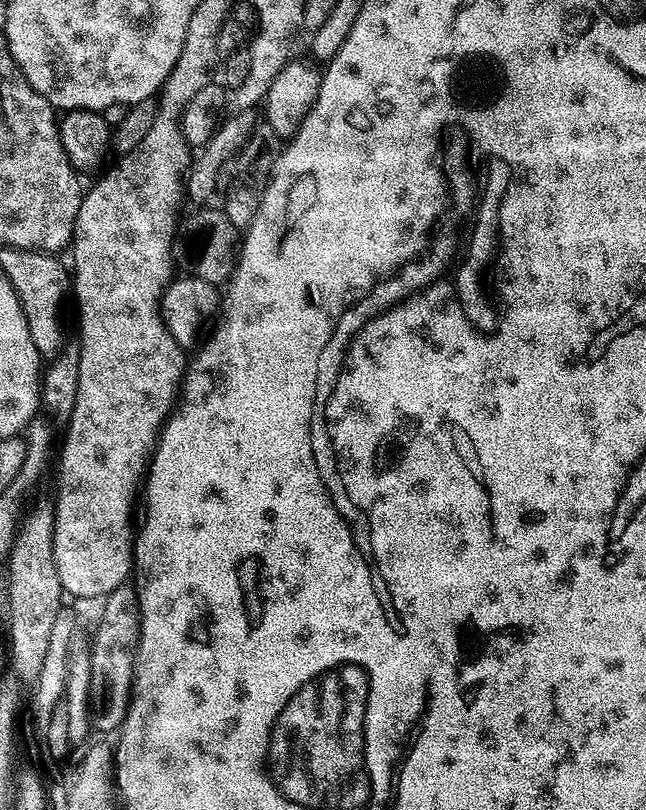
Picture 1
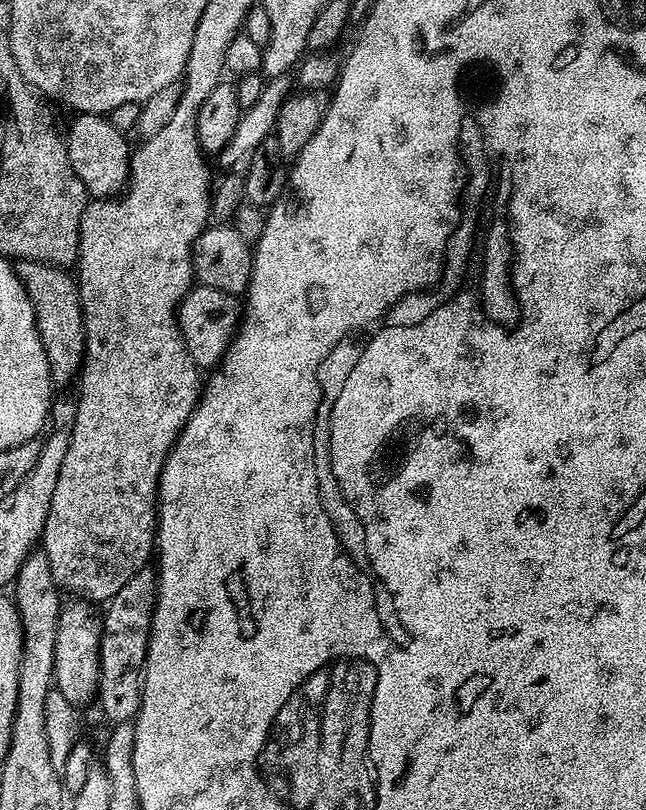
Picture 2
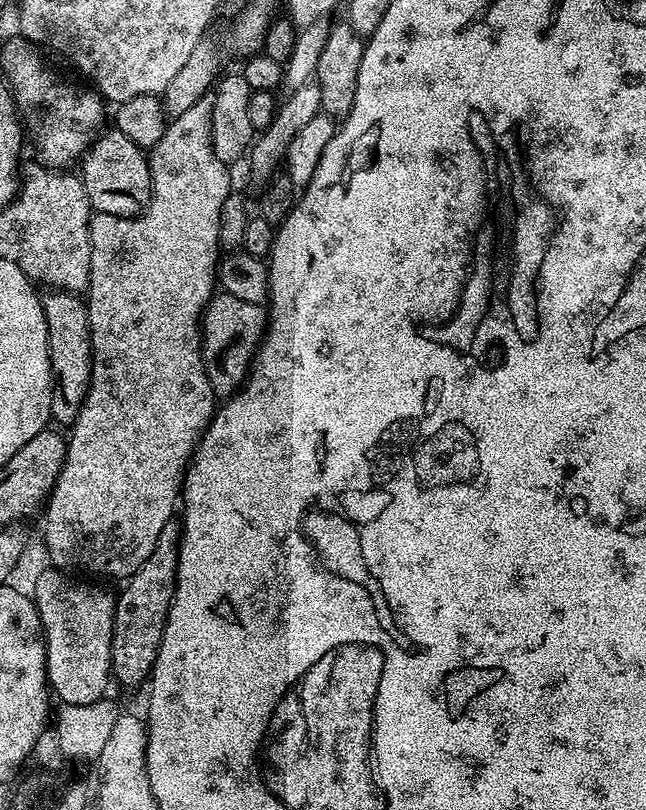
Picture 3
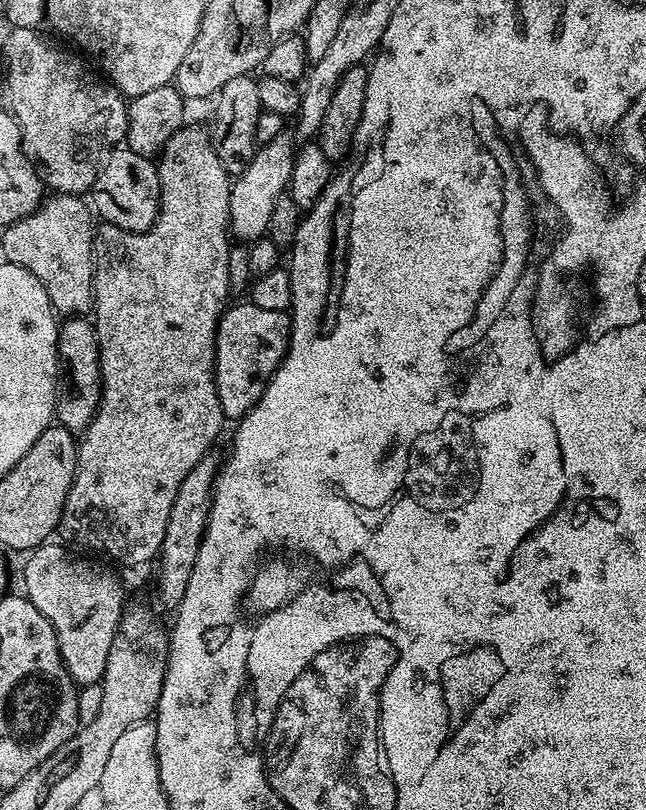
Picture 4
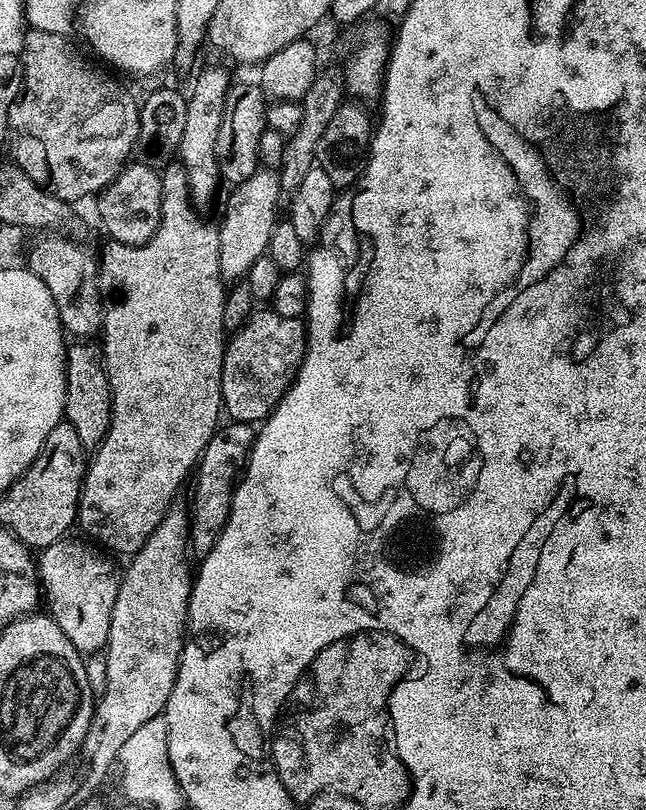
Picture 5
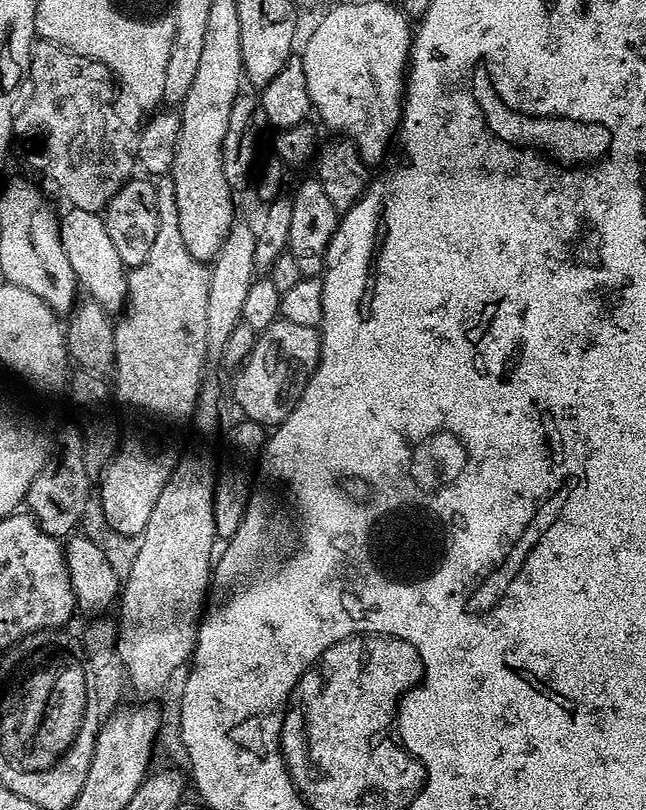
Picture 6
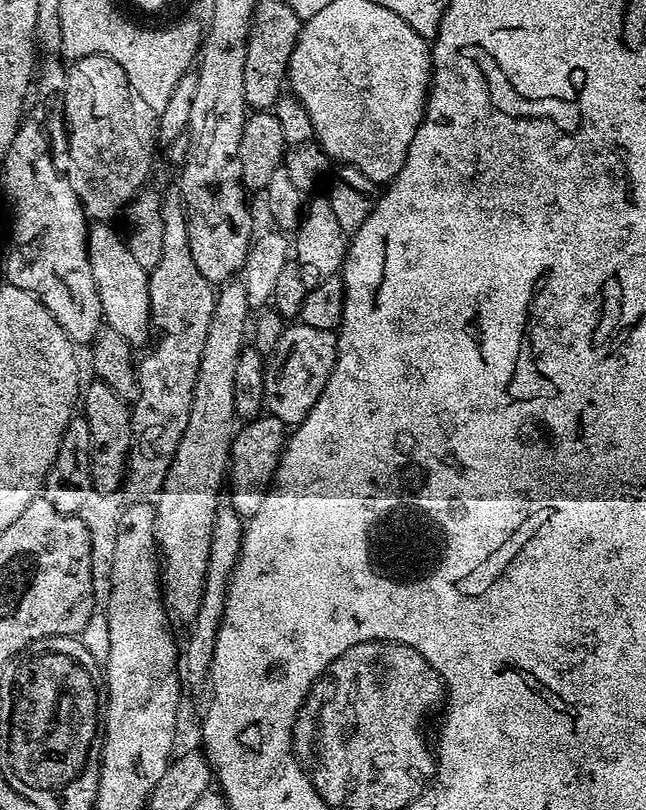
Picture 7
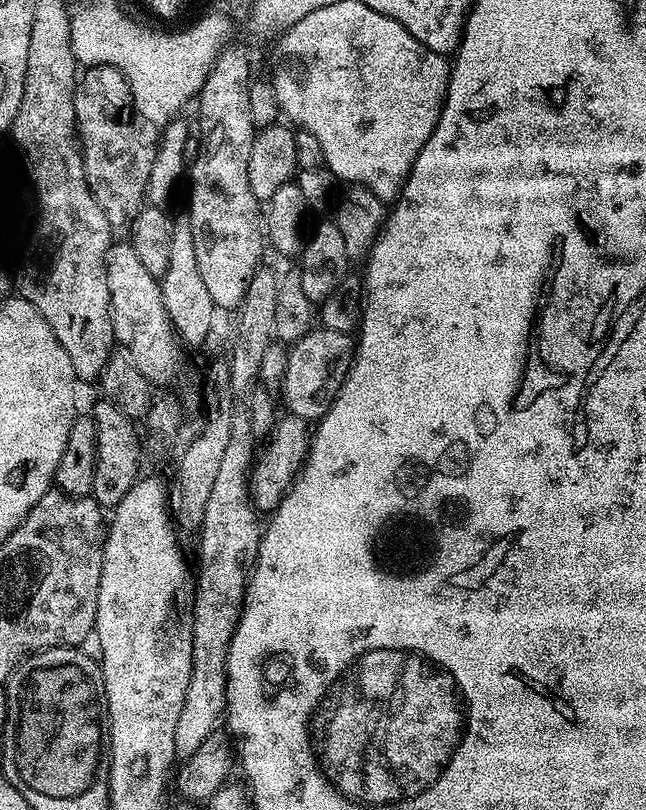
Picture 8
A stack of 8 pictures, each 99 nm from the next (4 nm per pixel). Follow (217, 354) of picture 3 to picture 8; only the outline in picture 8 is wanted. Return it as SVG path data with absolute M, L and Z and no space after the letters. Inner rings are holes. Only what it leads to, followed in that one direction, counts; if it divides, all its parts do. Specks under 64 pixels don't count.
M323 326L312 331L288 348L286 374L282 385L284 404L289 413L309 422L319 421L334 402L338 390L352 369L354 340L349 333L330 330Z

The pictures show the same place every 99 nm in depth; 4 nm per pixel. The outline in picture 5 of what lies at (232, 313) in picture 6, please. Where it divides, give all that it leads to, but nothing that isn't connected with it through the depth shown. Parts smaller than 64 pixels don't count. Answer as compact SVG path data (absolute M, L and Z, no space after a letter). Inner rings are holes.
M258 170L250 178L246 178L246 182L235 185L229 192L232 193L228 196L228 205L224 208L224 217L218 220L220 229L220 275L224 277L225 281L235 282L243 281L248 275L250 266L254 266L254 262L258 262L258 258L262 258L267 253L270 234L278 223L276 211L280 208L280 200L282 201L279 171Z

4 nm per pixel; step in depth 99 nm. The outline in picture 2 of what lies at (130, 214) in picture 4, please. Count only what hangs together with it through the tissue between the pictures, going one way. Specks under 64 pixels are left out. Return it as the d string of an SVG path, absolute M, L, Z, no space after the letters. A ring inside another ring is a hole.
M81 112L71 117L72 125L66 132L68 157L74 174L92 198L115 198L124 191L128 183L130 144L128 136L111 124L109 117L95 112Z

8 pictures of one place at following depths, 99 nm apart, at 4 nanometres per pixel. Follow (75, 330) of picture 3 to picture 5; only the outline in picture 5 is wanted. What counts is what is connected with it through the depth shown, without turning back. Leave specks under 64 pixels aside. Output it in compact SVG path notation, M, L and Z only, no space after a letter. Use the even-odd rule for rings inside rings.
M80 338L69 343L66 348L66 402L64 420L74 426L82 446L94 450L103 442L108 433L112 417L112 387L108 381L108 372L104 368L102 348L99 343L88 338Z

